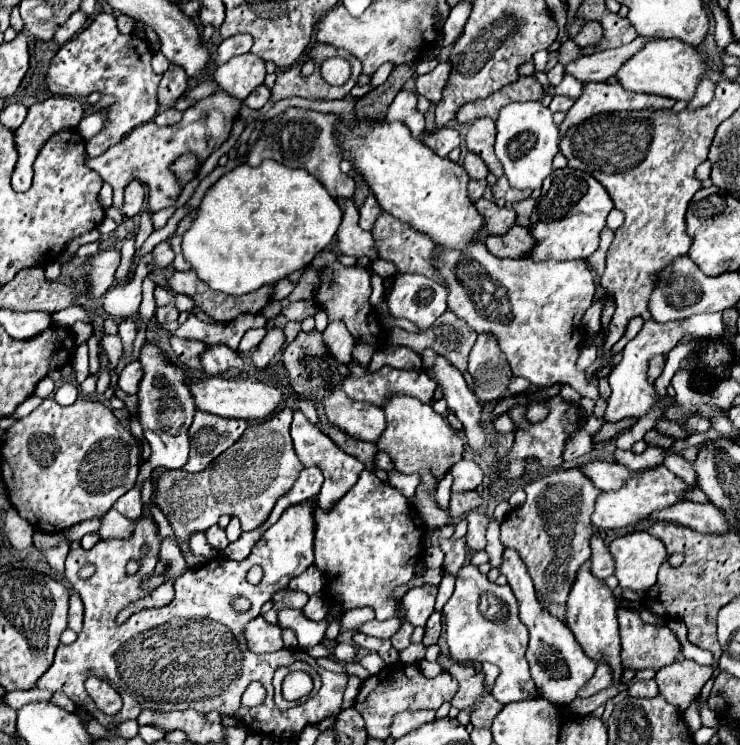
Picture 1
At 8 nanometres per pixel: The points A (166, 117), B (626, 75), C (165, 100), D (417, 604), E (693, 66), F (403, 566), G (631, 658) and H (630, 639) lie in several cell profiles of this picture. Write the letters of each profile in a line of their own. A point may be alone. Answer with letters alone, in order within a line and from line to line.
A
B E
C
D
F
G H

